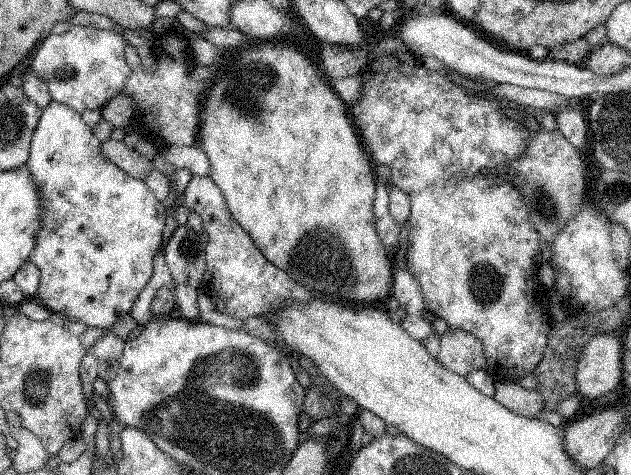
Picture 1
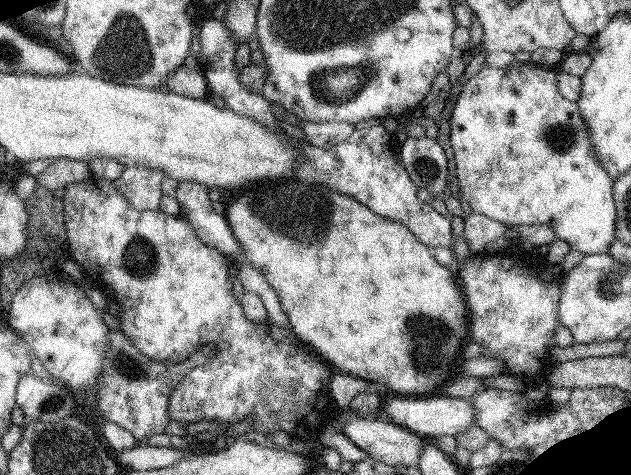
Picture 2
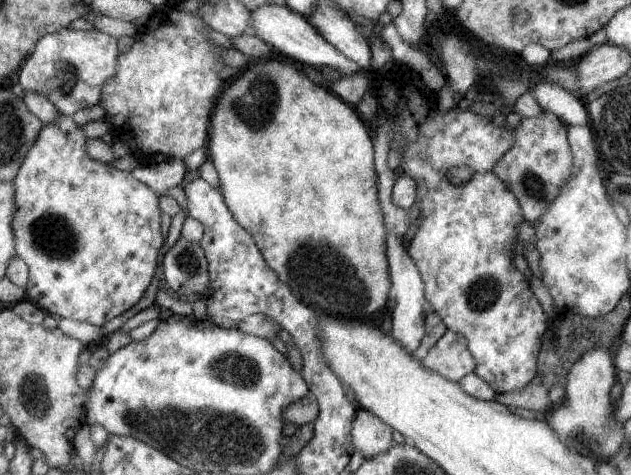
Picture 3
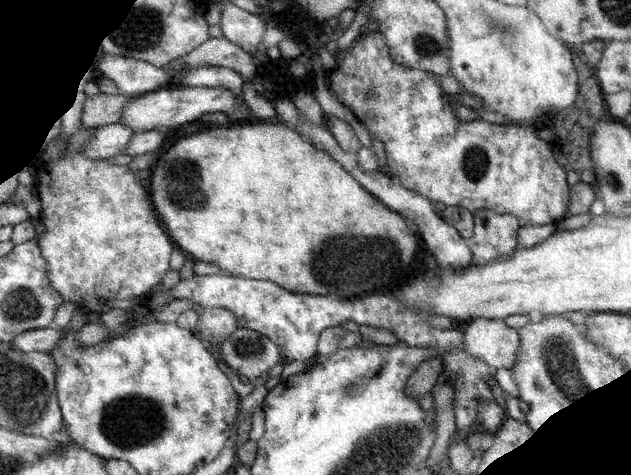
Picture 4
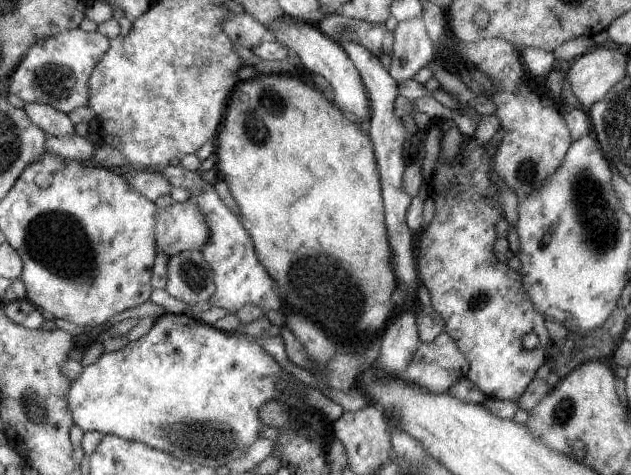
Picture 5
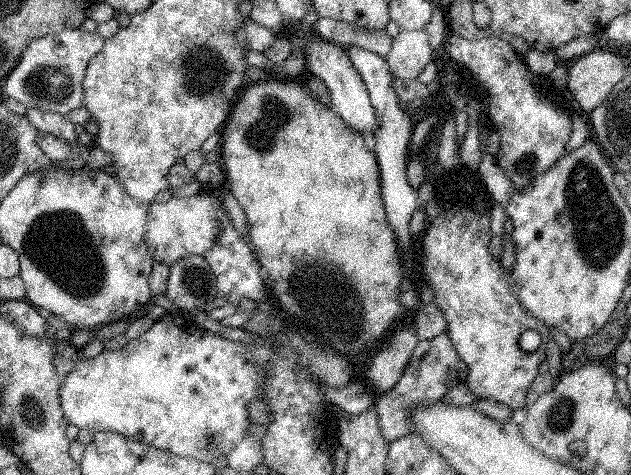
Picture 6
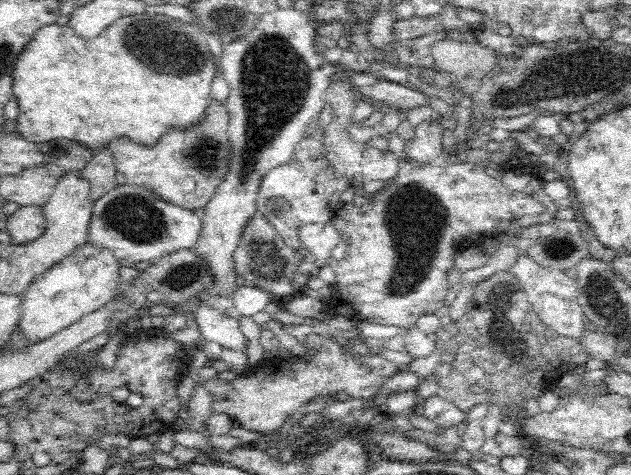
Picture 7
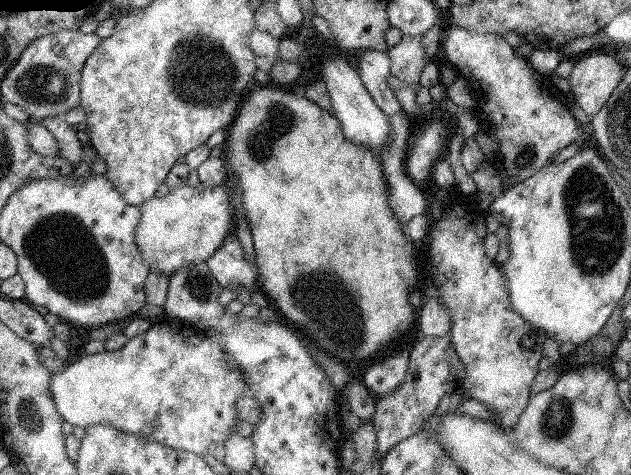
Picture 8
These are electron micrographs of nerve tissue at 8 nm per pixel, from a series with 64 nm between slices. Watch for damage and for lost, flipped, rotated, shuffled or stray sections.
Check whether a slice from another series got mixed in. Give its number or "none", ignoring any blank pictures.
7

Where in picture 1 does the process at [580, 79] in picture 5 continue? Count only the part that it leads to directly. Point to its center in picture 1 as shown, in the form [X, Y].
[609, 59]

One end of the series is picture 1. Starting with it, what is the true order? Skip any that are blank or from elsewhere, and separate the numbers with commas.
1, 2, 3, 4, 5, 6, 8

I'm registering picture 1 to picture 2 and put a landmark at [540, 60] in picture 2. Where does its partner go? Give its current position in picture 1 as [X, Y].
[39, 311]

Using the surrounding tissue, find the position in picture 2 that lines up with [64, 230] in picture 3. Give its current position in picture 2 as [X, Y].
[549, 144]

